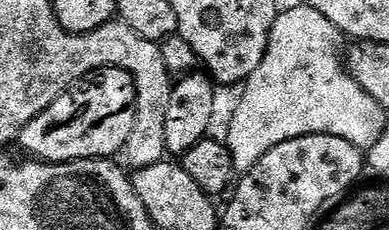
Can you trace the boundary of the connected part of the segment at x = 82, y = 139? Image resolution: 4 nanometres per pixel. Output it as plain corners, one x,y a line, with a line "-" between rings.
102,67
100,71
75,82
49,109
45,109
29,125
21,129
17,143
23,146
24,156
34,157
48,163
68,163
78,159
111,159
123,150
125,141
129,141
129,133
133,133
135,124
135,82
127,71
120,67

